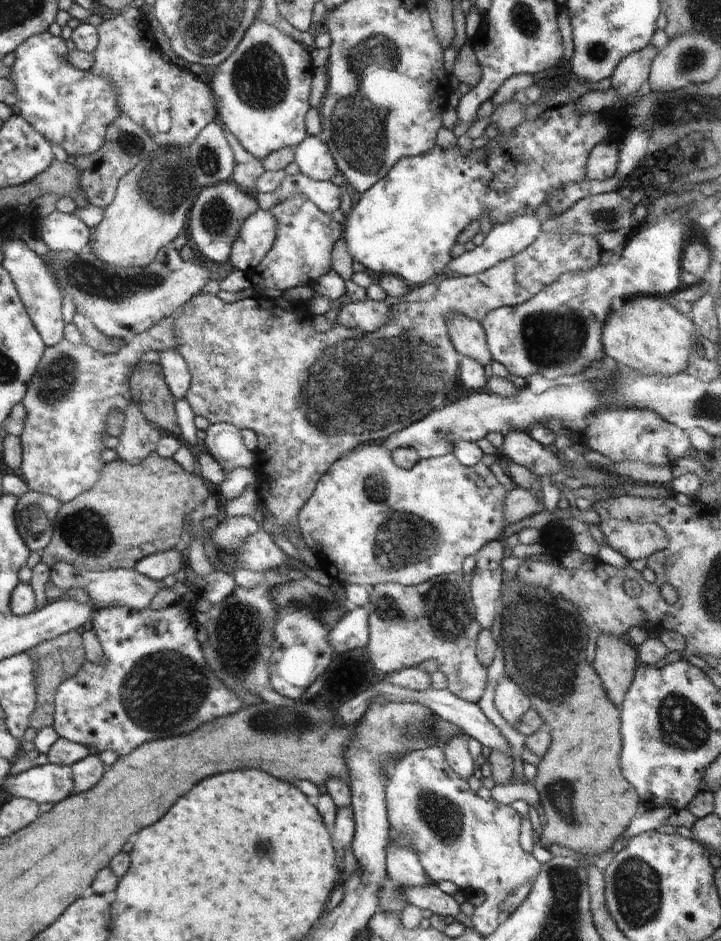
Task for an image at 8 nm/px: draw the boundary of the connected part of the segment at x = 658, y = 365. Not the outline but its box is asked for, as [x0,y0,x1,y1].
[603,296,700,377]

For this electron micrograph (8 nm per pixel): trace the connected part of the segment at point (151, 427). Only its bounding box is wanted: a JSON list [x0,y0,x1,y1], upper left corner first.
[115,401,164,464]

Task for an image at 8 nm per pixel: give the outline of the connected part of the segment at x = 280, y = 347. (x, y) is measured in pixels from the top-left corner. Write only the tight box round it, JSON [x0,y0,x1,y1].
[174,231,603,539]

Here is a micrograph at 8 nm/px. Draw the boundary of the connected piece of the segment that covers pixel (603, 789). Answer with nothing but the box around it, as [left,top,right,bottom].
[497,577,642,859]

